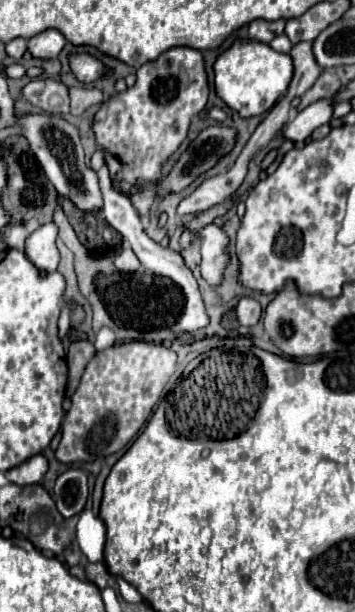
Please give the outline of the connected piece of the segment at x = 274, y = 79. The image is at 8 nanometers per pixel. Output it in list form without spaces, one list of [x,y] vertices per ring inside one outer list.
[[[236,40],[228,50],[224,50],[214,62],[214,86],[218,84],[218,96],[228,108],[238,112],[242,118],[258,116],[268,112],[280,96],[286,94],[292,80],[292,60],[288,54],[274,52],[268,44],[254,40]]]

